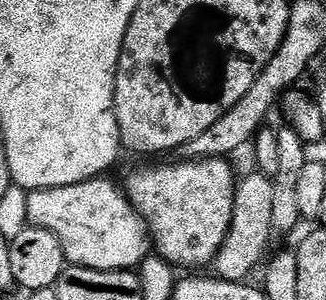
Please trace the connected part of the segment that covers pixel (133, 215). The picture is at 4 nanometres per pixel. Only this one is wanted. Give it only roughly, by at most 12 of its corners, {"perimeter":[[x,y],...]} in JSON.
{"perimeter":[[106,177],[32,190],[68,263],[135,270],[149,235]]}

